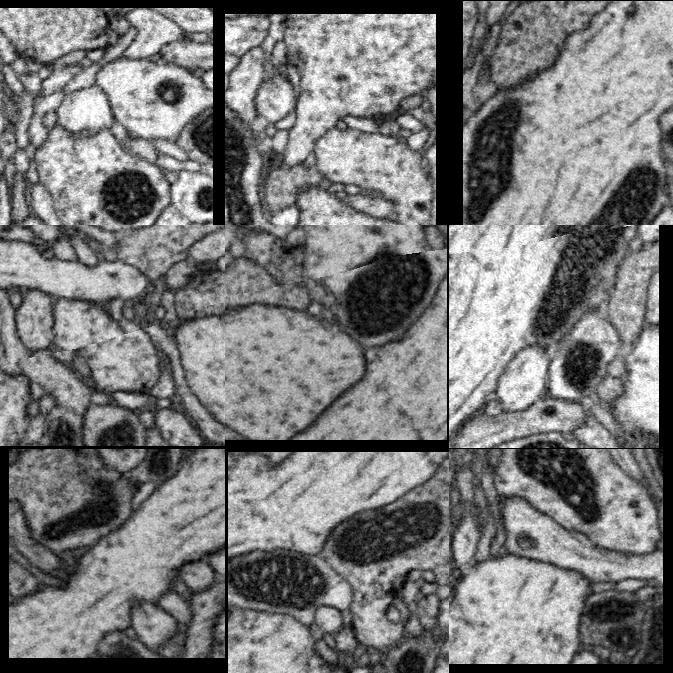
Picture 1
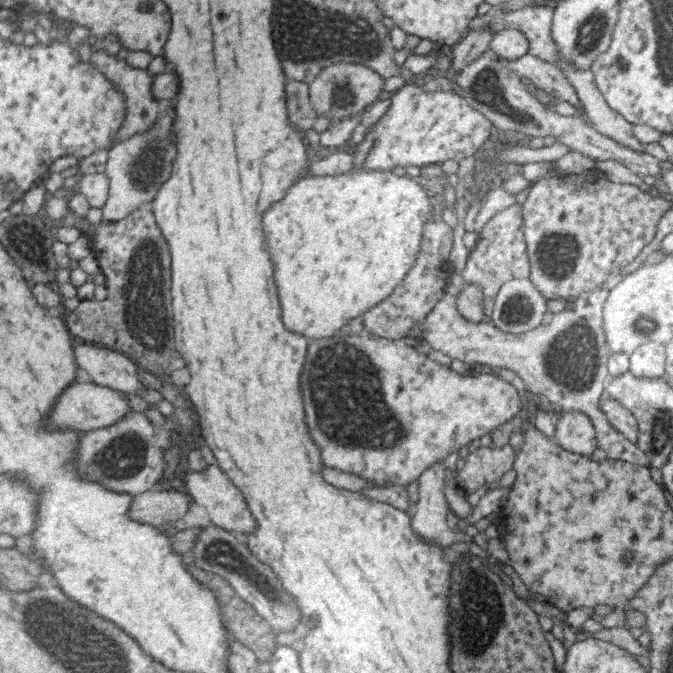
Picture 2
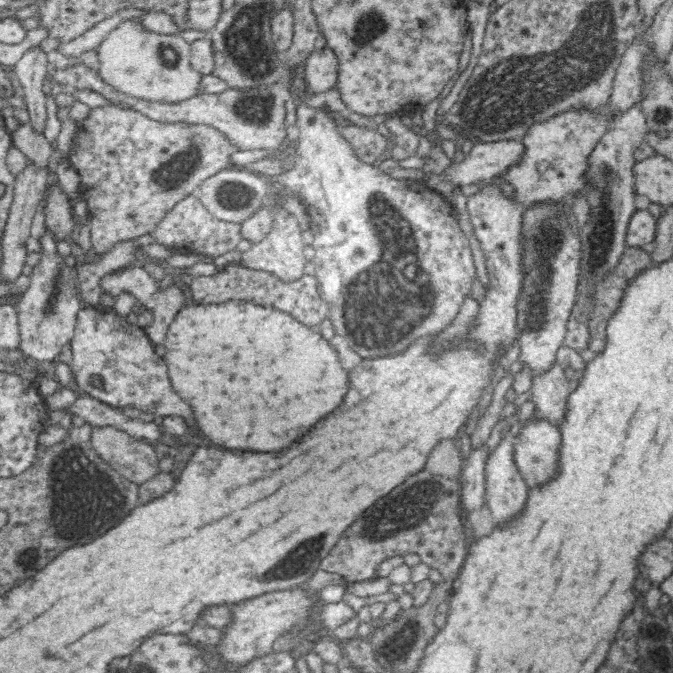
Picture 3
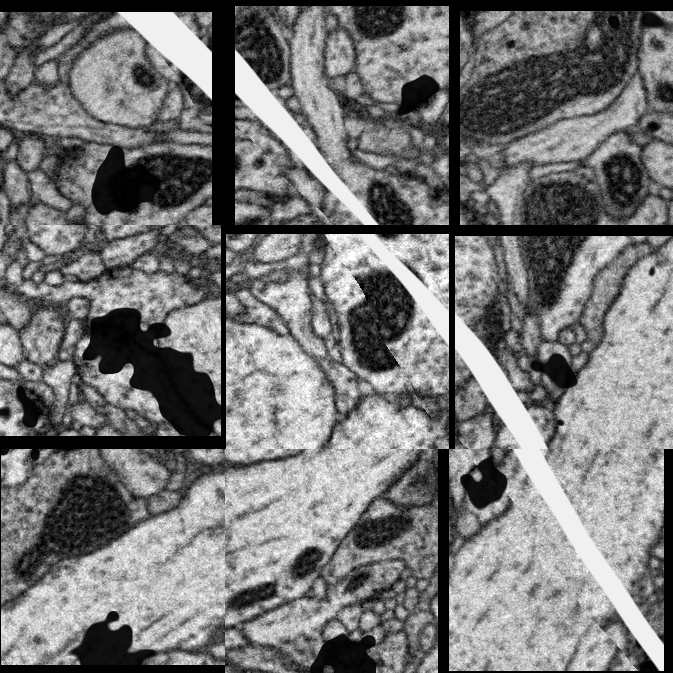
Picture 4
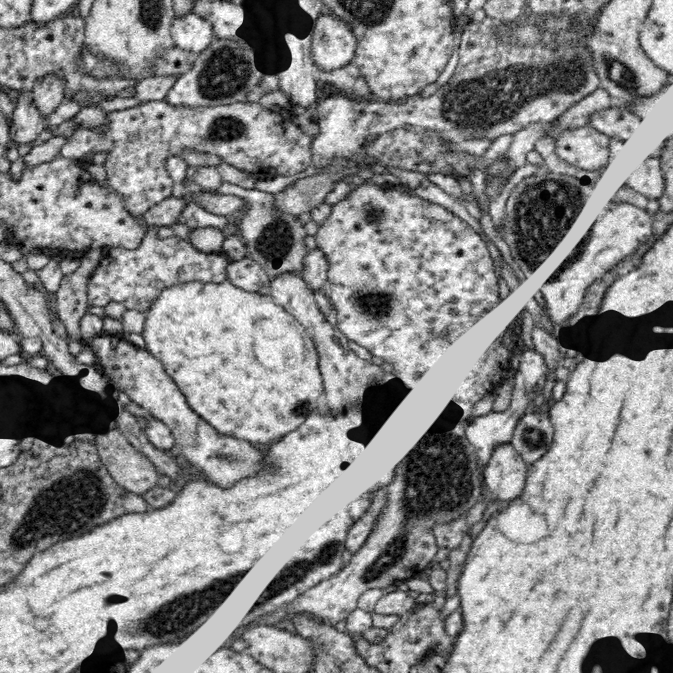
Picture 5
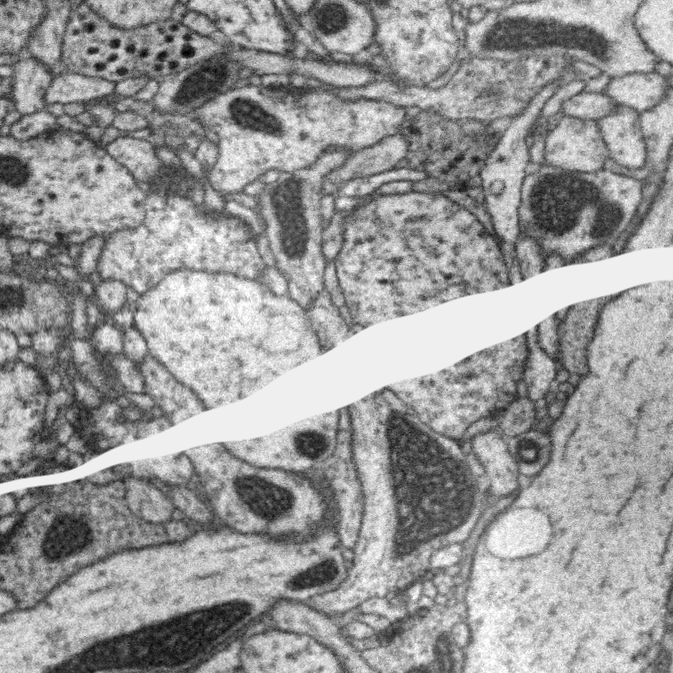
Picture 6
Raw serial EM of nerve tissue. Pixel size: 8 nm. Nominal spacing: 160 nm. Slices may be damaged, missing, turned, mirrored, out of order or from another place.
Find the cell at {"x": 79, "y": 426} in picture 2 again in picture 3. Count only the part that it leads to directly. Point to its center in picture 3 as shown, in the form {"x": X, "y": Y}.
{"x": 506, "y": 491}

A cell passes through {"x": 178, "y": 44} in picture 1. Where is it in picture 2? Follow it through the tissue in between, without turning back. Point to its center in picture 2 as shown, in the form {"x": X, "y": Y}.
{"x": 647, "y": 361}

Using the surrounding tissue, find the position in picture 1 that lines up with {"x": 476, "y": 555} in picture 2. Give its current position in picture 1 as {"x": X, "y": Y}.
{"x": 467, "y": 112}

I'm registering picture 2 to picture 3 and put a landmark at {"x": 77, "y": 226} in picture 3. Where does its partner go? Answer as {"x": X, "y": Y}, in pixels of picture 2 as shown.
{"x": 557, "y": 160}

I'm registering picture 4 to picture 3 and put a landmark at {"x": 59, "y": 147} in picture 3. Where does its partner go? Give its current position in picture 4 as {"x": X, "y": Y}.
{"x": 42, "y": 179}

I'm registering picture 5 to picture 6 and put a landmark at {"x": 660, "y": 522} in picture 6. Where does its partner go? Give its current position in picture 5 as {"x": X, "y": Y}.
{"x": 661, "y": 514}

